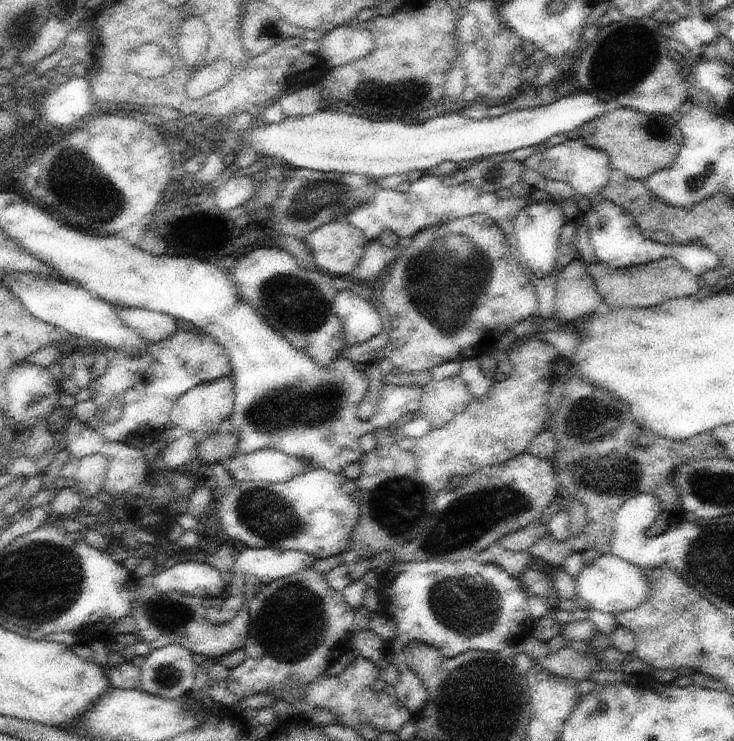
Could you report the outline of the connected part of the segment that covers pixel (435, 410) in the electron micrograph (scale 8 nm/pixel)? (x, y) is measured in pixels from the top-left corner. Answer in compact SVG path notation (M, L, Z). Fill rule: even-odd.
M459 374L442 380L432 380L423 386L418 414L424 416L432 425L432 428L442 428L448 422L452 422L456 414L464 412L472 400L474 400L474 396L466 381Z

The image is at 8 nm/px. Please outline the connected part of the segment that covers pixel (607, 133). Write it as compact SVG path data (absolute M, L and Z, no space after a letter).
M618 108L614 112L610 110L596 120L590 120L582 126L580 136L588 146L608 152L612 168L644 181L655 172L670 168L684 146L684 132L678 128L676 119L654 113L644 114L634 108Z

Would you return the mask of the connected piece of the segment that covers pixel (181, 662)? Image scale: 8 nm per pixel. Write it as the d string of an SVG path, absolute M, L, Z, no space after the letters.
M170 644L158 648L146 656L145 663L141 668L140 690L168 700L178 700L194 688L195 672L197 664L194 663L193 653L180 644Z

